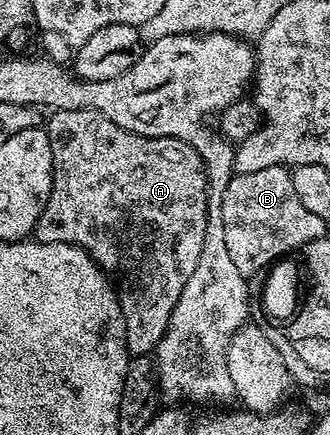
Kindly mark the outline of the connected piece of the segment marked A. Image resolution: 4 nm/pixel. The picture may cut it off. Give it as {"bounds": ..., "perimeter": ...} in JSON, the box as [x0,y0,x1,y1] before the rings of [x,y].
{"bounds":[33,110,209,357],"perimeter":[[[63,110],[54,111],[47,120],[47,131],[51,142],[51,158],[53,159],[53,185],[47,198],[47,206],[43,206],[43,214],[39,214],[39,222],[33,228],[33,236],[39,244],[74,244],[86,252],[102,272],[115,281],[117,300],[121,304],[121,317],[125,323],[125,345],[129,348],[130,357],[149,356],[156,353],[157,344],[169,325],[171,314],[175,310],[175,302],[179,302],[179,294],[183,294],[183,286],[187,286],[187,278],[191,278],[195,266],[199,266],[199,250],[203,250],[203,238],[209,225],[209,183],[205,181],[205,167],[199,154],[190,144],[175,138],[151,138],[140,136],[131,130],[123,130],[123,126],[115,126],[111,118],[99,114],[95,110]]]}

